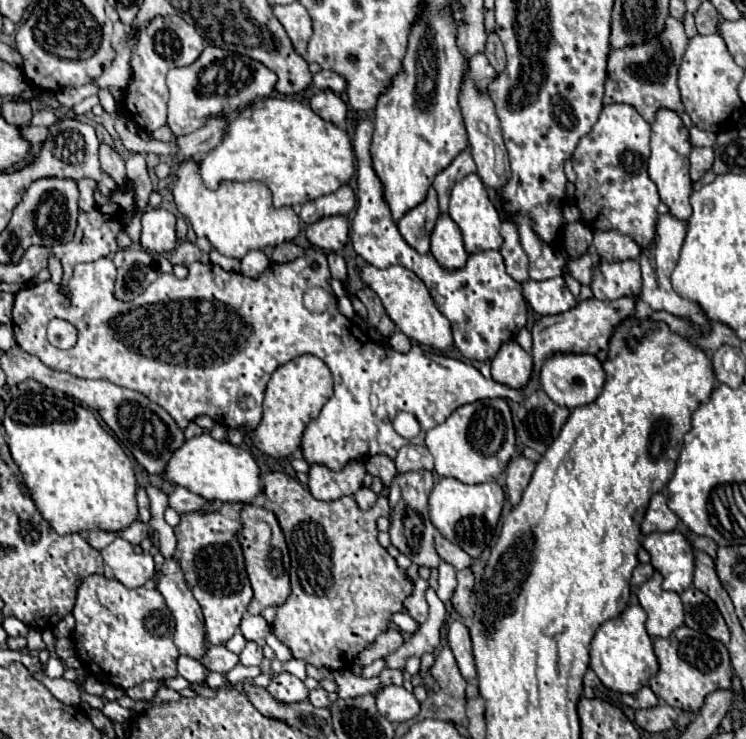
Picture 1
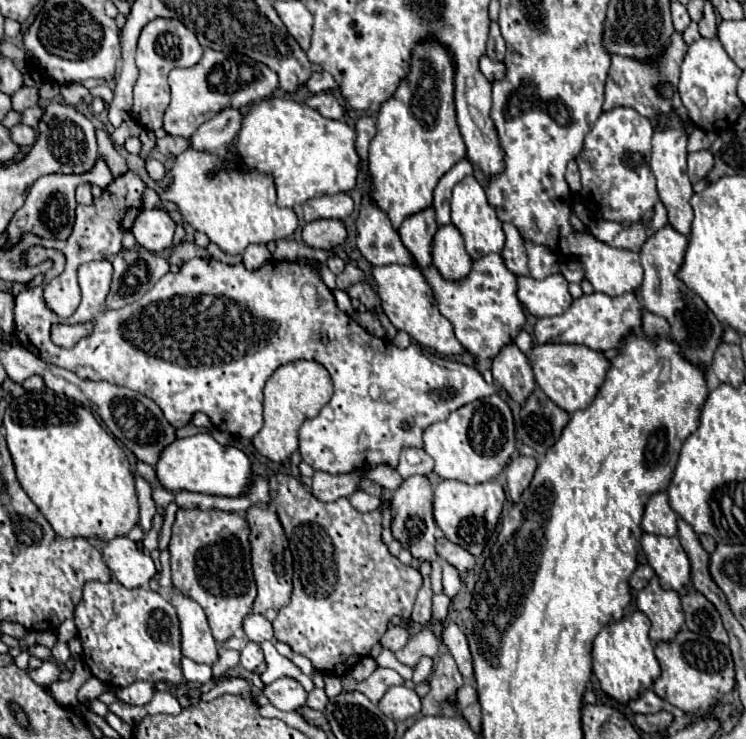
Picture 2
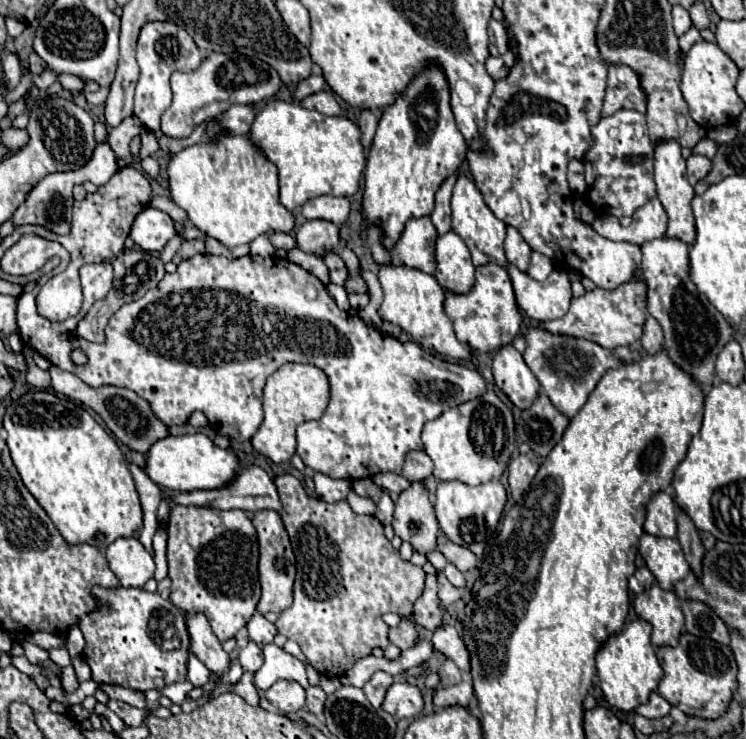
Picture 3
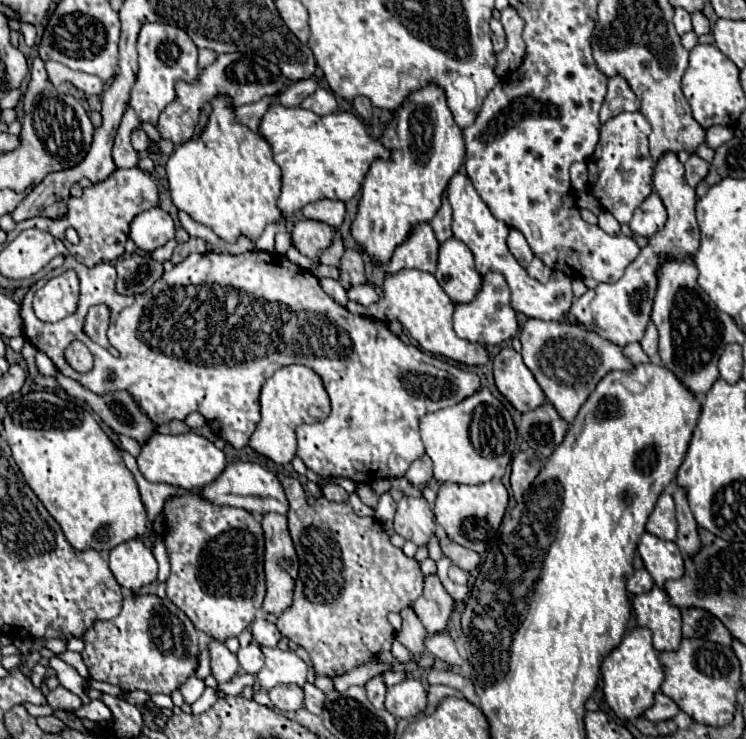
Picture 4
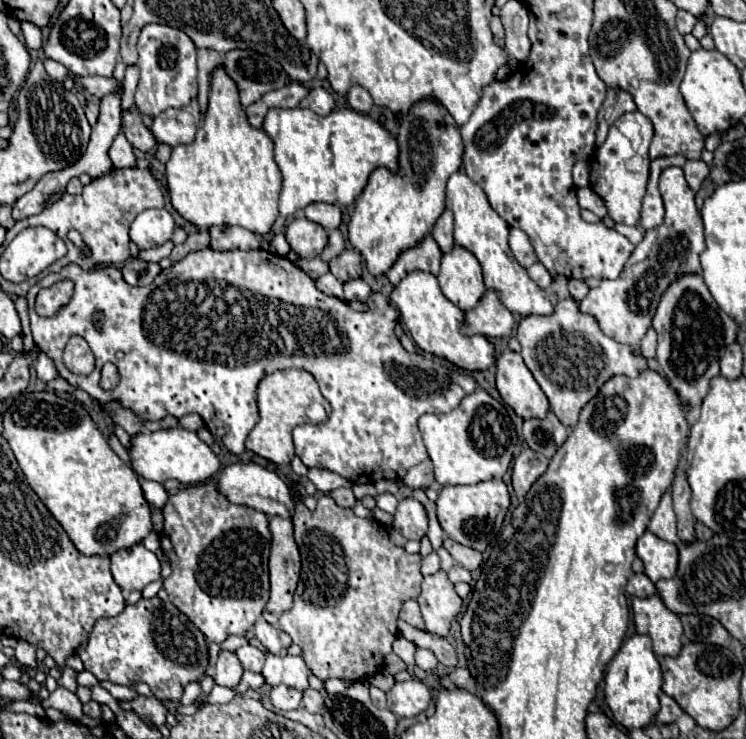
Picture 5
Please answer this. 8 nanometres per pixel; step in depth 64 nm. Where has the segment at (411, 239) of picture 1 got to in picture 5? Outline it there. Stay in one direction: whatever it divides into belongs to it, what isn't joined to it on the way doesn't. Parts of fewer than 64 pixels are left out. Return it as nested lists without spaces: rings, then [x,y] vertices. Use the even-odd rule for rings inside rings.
[[[426,236],[420,244],[416,244],[414,248],[408,248],[406,252],[402,252],[400,258],[396,260],[396,264],[386,272],[386,276],[392,282],[392,286],[396,286],[396,282],[400,282],[400,278],[404,278],[404,274],[416,272],[416,270],[432,272],[434,276],[438,276],[440,258],[442,258],[442,252],[436,246],[434,238]]]

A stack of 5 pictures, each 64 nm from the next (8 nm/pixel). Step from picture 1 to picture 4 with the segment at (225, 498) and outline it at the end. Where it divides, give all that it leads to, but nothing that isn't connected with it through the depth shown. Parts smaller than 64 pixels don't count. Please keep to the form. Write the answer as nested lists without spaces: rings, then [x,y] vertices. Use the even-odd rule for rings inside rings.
[[[186,432],[186,434],[154,434],[142,446],[138,460],[138,468],[142,476],[150,482],[166,482],[172,486],[180,486],[184,490],[200,490],[202,486],[212,484],[222,470],[226,468],[226,456],[218,450],[210,440]]]

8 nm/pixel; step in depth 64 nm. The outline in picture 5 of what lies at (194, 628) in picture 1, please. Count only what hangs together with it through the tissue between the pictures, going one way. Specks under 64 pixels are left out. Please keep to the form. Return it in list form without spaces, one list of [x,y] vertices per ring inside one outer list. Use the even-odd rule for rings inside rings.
[[[222,650],[216,662],[216,670],[214,670],[214,682],[226,688],[236,688],[242,680],[244,668],[240,666],[240,660],[236,658],[236,654]]]

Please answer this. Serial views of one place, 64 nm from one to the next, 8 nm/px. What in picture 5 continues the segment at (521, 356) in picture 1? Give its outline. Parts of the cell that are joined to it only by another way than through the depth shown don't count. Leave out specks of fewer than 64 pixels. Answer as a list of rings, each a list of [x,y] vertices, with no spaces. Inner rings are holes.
[[[504,350],[496,360],[496,388],[502,400],[524,420],[544,418],[550,410],[548,398],[536,386],[532,374],[528,374],[524,360],[512,350]]]

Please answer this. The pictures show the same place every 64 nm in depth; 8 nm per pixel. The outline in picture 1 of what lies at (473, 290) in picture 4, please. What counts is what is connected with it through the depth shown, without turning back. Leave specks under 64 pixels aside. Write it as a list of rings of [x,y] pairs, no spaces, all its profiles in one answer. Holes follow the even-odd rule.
[[[438,216],[430,240],[430,252],[444,270],[464,268],[464,262],[468,262],[460,228],[452,222],[450,216]]]

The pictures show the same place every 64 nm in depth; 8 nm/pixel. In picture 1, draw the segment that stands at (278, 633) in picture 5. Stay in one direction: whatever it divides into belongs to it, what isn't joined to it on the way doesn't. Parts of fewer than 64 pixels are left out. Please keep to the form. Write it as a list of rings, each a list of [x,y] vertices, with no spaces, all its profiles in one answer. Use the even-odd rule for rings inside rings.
[[[246,612],[242,622],[240,622],[240,630],[242,630],[246,640],[262,644],[264,638],[270,634],[270,624],[262,616],[252,616]]]

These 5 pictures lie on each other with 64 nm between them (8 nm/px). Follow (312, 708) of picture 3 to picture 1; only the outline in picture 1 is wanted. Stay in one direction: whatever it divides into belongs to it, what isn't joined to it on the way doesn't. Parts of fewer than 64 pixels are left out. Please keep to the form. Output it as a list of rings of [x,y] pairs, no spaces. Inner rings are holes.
[[[322,688],[312,690],[312,692],[310,692],[310,696],[308,696],[308,700],[312,702],[312,706],[318,706],[318,708],[324,708],[324,706],[328,706],[328,704],[330,704],[330,702],[328,702],[328,692],[326,692],[326,690],[322,690]]]

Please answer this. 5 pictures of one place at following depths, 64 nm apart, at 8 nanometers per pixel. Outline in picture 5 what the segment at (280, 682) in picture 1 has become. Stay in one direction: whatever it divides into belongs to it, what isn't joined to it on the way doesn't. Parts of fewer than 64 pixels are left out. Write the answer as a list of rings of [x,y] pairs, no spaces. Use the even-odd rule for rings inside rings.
[[[280,684],[280,686],[274,686],[270,690],[270,702],[278,710],[296,710],[296,708],[300,708],[302,692],[296,690],[296,688],[290,688],[290,686]]]

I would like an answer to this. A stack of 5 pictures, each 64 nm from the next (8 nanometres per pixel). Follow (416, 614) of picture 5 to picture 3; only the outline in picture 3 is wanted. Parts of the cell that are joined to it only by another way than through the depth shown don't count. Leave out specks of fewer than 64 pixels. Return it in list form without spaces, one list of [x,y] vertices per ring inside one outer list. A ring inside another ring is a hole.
[[[404,616],[402,622],[390,630],[388,634],[390,642],[396,644],[400,650],[406,650],[406,648],[414,648],[420,640],[420,634],[416,630],[416,622],[412,622],[410,616]]]

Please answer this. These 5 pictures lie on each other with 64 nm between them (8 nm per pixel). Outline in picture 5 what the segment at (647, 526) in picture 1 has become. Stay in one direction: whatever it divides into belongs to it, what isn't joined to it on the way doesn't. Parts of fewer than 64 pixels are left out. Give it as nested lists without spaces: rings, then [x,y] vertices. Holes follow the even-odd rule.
[[[670,490],[664,492],[662,500],[660,500],[660,506],[656,508],[650,524],[648,524],[648,530],[652,534],[656,534],[658,538],[666,540],[666,542],[672,542],[672,544],[680,544],[680,538],[676,534],[676,516],[674,516],[674,510],[672,510],[672,496],[670,496]]]

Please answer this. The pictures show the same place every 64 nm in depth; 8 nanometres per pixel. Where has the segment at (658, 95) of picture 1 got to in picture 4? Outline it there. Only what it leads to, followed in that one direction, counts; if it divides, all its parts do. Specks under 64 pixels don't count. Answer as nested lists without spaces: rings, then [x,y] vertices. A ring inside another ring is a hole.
[[[614,76],[608,80],[608,94],[606,94],[606,100],[600,110],[600,122],[604,124],[606,120],[610,120],[626,110],[630,110],[630,112],[640,110],[638,98],[634,96],[634,92],[630,90],[630,86],[624,78]]]

